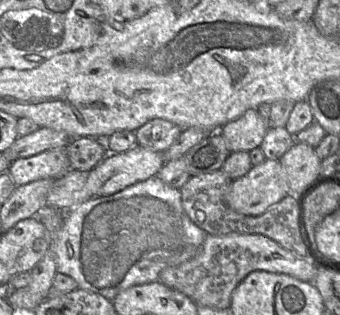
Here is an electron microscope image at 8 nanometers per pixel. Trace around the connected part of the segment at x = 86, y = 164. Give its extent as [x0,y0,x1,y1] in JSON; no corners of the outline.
[66,138,108,171]

